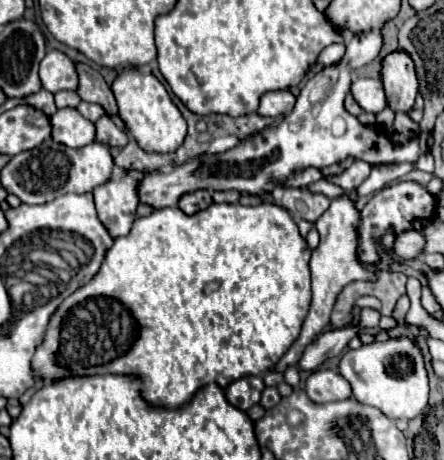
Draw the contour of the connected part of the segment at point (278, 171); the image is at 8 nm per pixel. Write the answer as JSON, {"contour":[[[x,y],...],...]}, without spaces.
{"contour":[[[366,30],[348,36],[346,54],[342,62],[316,72],[306,82],[306,86],[298,94],[294,110],[284,118],[284,122],[278,128],[222,154],[202,154],[168,172],[148,172],[138,188],[140,202],[146,202],[158,210],[164,206],[174,206],[178,204],[178,198],[182,194],[202,188],[264,194],[276,186],[284,186],[284,180],[290,178],[296,170],[308,166],[324,168],[348,156],[366,160],[372,166],[390,162],[416,162],[420,156],[418,138],[410,140],[408,144],[396,144],[386,132],[374,125],[360,124],[344,108],[344,98],[350,92],[352,84],[352,70],[370,64],[380,54],[380,48],[382,30]]]}

